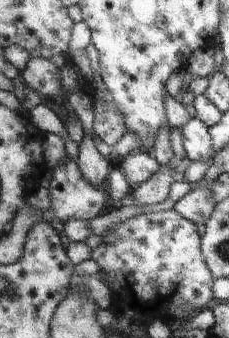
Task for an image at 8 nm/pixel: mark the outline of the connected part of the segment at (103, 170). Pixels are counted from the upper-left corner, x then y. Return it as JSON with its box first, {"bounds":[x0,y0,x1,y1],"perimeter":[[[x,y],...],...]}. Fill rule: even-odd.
{"bounds":[78,136,111,188],"perimeter":[[[92,136],[87,137],[78,145],[78,160],[80,171],[94,187],[103,188],[110,175],[111,161],[96,149]]]}

